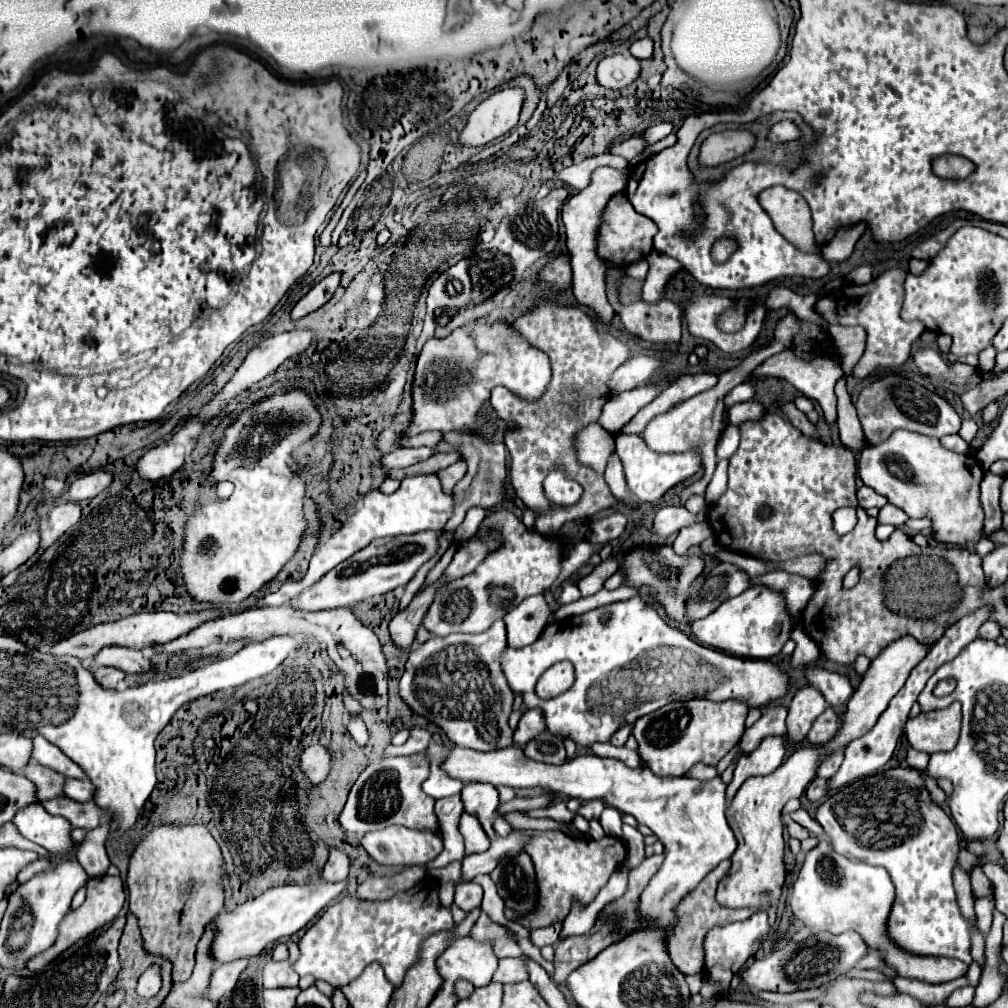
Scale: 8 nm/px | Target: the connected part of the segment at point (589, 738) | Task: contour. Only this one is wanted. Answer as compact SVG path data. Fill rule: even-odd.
M631 598L625 602L613 602L609 606L595 608L587 614L555 620L545 626L537 642L525 648L507 648L503 652L503 674L513 686L515 694L523 694L525 708L541 708L547 718L547 730L559 738L571 738L577 746L589 746L593 742L609 742L609 738L625 724L633 724L637 718L659 710L673 700L707 698L723 702L727 698L743 698L749 706L765 706L787 694L787 676L767 660L739 658L693 642L681 630L669 626L655 608L647 606L643 598ZM559 660L571 660L575 666L575 684L563 696L555 700L541 700L535 694L535 678Z

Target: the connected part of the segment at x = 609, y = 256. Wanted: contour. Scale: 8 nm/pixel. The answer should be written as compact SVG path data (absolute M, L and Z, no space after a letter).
M617 194L607 204L607 214L603 214L603 230L599 230L599 256L611 262L631 264L635 260L645 258L653 250L653 236L657 234L657 226L653 222L643 222L643 216L635 212L631 202L627 202L625 194Z

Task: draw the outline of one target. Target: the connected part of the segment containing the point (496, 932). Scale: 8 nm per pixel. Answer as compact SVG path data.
M481 912L479 920L475 922L475 926L471 928L471 938L475 938L477 942L489 942L493 946L493 952L498 958L519 957L528 958L517 946L517 942L513 940L513 936L509 934L507 928L503 928L501 924L493 922L487 912Z

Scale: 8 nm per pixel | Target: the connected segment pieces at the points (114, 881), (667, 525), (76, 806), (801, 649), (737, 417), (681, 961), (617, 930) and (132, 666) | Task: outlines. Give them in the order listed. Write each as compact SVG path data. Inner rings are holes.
M97 876L93 878L93 884L87 884L87 900L83 902L83 906L79 906L77 910L69 912L61 924L59 924L59 934L57 934L57 940L55 944L45 950L45 954L39 954L35 958L31 958L27 962L27 968L37 974L41 968L45 968L51 960L55 960L63 950L67 950L71 944L75 944L79 938L85 938L87 934L99 930L103 924L107 922L113 922L117 918L117 914L121 912L123 908L123 902L125 902L125 890L123 890L123 882L119 876Z
M661 508L653 520L653 534L659 538L667 538L669 534L679 532L683 526L701 520L707 520L705 512L693 516L685 508Z
M67 796L45 800L41 802L41 806L53 816L67 818L73 828L85 828L85 830L97 828L103 814L93 802L75 802Z
M800 627L793 629L790 638L797 642L797 650L795 650L795 654L791 656L789 666L797 666L797 664L809 666L811 662L815 662L815 658L819 658L819 648L815 646L815 642L805 634L803 629Z
M741 402L741 404L735 404L727 410L727 422L733 424L733 426L739 426L743 424L745 420L759 420L763 416L763 406L757 404L757 402Z
M723 860L715 870L711 870L701 882L699 886L687 894L679 906L675 908L675 920L667 926L665 930L665 946L667 946L667 954L671 958L671 962L677 966L677 970L681 970L683 974L697 974L703 972L703 938L707 934L707 930L711 930L711 926L723 924L723 922L735 922L735 920L747 920L755 910L751 908L725 908L715 900L715 890L717 884L721 882L721 878L729 872L731 868L731 860Z
M663 854L645 858L637 868L633 868L633 870L629 872L629 884L627 884L625 894L623 894L621 898L617 898L615 902L609 902L609 904L603 908L603 912L599 914L599 918L597 918L597 922L595 922L595 926L593 926L593 930L591 930L589 934L585 934L585 936L567 936L567 938L557 940L557 944L555 944L555 960L553 960L553 964L555 964L555 976L553 976L553 980L555 980L557 984L565 984L565 978L567 978L577 966L581 966L581 964L593 960L593 958L595 958L601 950L605 950L607 946L611 946L611 944L615 944L615 942L621 942L621 940L625 940L627 936L631 936L631 934L635 934L635 932L639 932L641 928L647 926L647 920L645 920L645 918L641 916L641 912L639 912L639 896L641 896L643 888L647 886L647 882L651 880L651 876L659 870L663 858L665 858Z
M105 646L101 652L93 658L99 666L113 666L123 672L143 672L149 670L149 660L143 658L139 650L123 648L123 646Z

